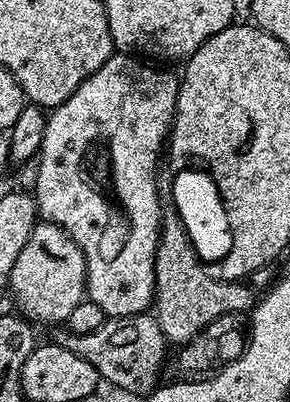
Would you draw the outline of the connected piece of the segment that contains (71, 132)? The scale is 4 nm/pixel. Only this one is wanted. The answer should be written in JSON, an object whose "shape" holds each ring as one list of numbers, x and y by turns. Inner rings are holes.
{"shape":[[115,53,98,69,63,105,52,108,47,115,47,129,43,133,43,145,36,156,37,184,31,187,32,194,37,201,37,209,40,218,47,223,59,225,76,241,85,258,85,289,87,298,107,317,118,319,128,315,140,315,150,310,155,299,157,286,155,285,155,261,157,260,157,246,161,240,161,225,163,222,163,210,161,211,161,195,157,192,157,154,162,154,167,143,167,136,173,126,173,114,177,108,177,94,181,88,178,76,164,71,161,67,152,67,152,62,142,61,129,53]]}

